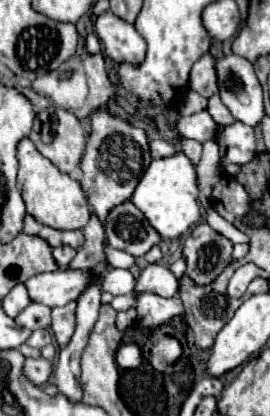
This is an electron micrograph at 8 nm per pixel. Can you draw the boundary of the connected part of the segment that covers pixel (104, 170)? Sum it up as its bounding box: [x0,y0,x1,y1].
[81,110,149,222]

